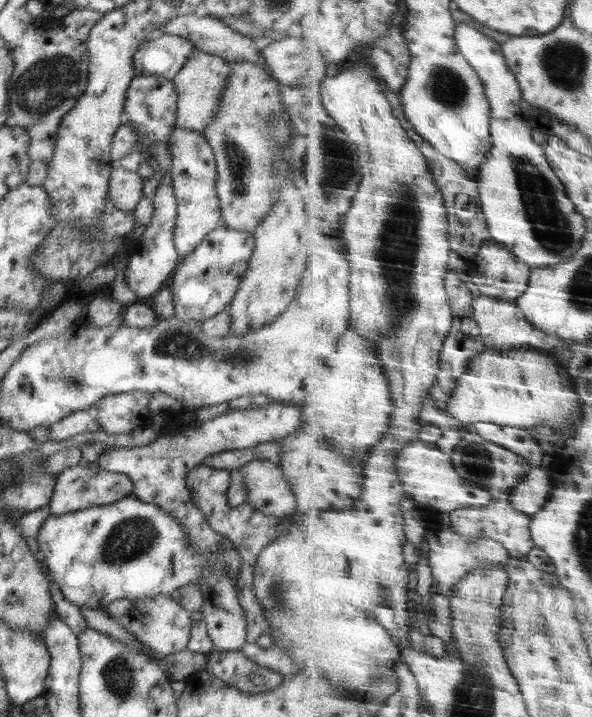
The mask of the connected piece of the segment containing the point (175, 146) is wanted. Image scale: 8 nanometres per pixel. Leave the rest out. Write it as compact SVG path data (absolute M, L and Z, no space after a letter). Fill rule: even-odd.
M174 128L166 143L171 152L171 169L169 175L178 203L173 243L178 254L189 255L205 239L205 236L222 225L221 209L216 188L216 161L208 139L198 132L184 128Z

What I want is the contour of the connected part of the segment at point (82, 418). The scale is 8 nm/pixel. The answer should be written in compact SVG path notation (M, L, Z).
M80 410L78 412L69 414L60 422L29 428L28 435L37 443L46 442L47 440L54 440L60 442L61 440L70 441L76 434L84 434L84 432L96 432L101 428L99 422L95 419L93 410Z

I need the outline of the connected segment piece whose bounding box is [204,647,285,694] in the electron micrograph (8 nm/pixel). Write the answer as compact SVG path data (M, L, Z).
M215 647L208 655L204 668L229 687L249 694L274 690L285 677L272 669L260 667L246 658L241 650L230 651Z

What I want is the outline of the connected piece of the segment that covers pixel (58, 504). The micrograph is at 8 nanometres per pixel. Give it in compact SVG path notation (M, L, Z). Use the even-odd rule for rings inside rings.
M78 464L72 468L64 468L62 473L55 476L55 487L48 504L50 515L62 516L66 513L82 511L83 509L108 505L132 495L134 483L122 473L110 472L100 468L98 464Z

